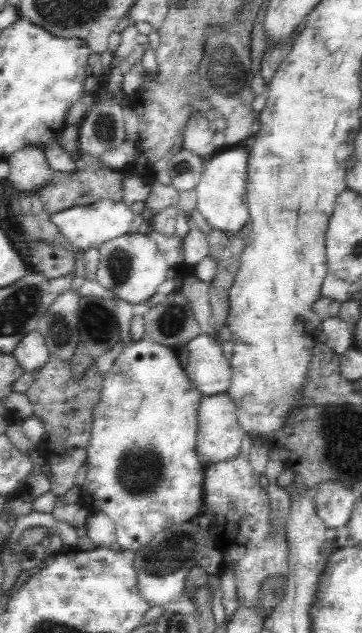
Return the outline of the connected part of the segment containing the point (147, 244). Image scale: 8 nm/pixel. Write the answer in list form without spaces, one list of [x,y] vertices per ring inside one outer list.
[[[129,233],[108,239],[98,248],[100,250],[96,279],[103,287],[111,289],[116,295],[131,304],[141,304],[155,293],[155,289],[174,271],[165,262],[155,240],[148,234]]]

